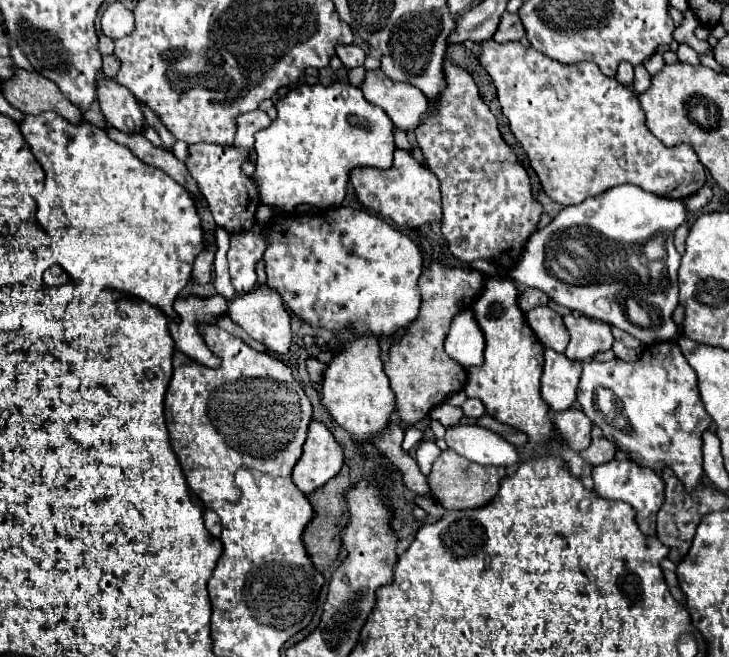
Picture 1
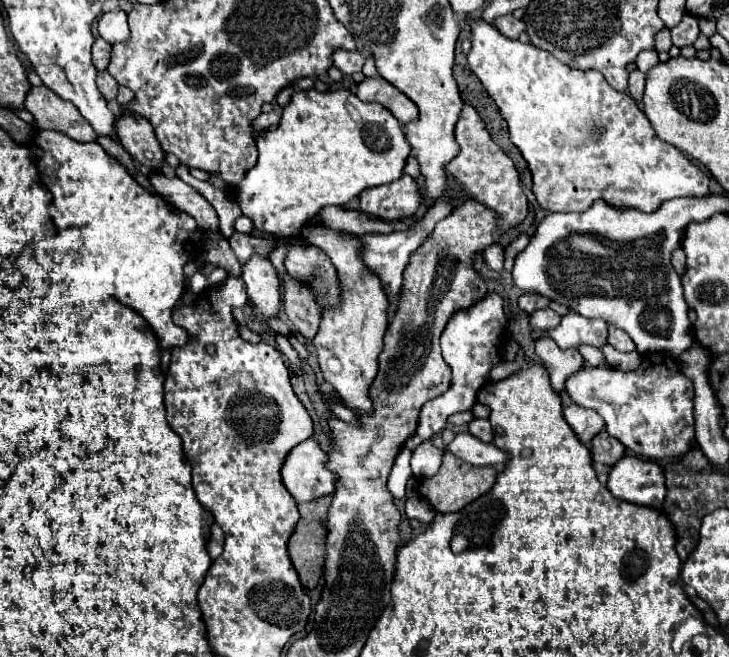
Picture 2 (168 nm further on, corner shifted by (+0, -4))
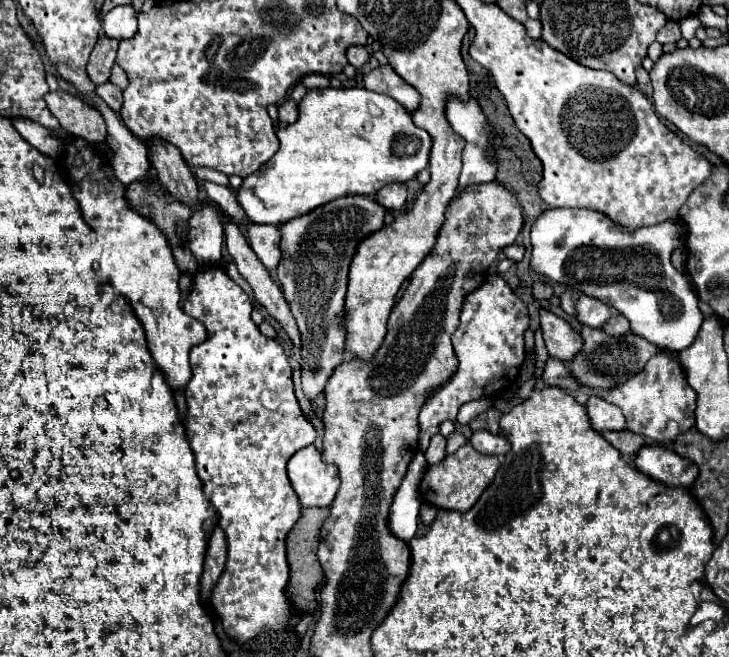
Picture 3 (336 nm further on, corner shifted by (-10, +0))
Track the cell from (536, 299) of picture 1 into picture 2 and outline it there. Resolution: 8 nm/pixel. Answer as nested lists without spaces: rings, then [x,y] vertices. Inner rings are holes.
[[[526,292],[520,296],[518,300],[518,306],[520,310],[524,310],[526,314],[532,314],[534,310],[540,310],[540,308],[546,308],[550,304],[550,300],[542,294],[534,294],[534,292]]]

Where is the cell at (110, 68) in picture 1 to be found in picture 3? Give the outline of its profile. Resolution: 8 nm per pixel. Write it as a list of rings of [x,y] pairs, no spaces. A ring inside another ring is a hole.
[[[106,82],[102,86],[98,86],[96,90],[100,94],[100,98],[112,108],[112,110],[120,110],[122,106],[122,90],[118,86],[114,86],[112,82]]]

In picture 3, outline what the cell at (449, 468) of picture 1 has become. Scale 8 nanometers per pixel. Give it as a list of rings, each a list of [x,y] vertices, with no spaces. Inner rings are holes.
[[[466,444],[466,446],[458,448],[454,454],[448,454],[440,464],[428,466],[428,470],[422,478],[422,484],[420,484],[422,498],[424,498],[424,502],[434,504],[436,508],[466,512],[476,504],[476,500],[482,496],[482,492],[490,486],[498,468],[500,468],[500,462],[496,456],[478,454],[476,450],[472,450],[470,444]]]

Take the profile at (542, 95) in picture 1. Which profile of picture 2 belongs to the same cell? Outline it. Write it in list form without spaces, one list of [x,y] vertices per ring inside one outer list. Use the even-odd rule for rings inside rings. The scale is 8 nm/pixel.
[[[468,18],[468,26],[472,28],[472,50],[466,56],[468,66],[508,122],[510,140],[528,162],[534,180],[532,192],[546,212],[584,212],[596,200],[604,200],[618,210],[654,212],[664,200],[708,194],[710,178],[706,172],[676,146],[662,142],[638,104],[626,92],[614,90],[600,72],[574,70],[550,52],[506,38],[496,26],[480,18]]]

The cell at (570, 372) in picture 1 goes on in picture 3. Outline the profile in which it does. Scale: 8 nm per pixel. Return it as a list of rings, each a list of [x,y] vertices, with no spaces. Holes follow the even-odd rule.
[[[542,310],[540,312],[540,324],[544,332],[546,350],[552,358],[558,358],[562,364],[570,364],[576,354],[582,352],[582,336],[578,336],[566,320],[556,316],[554,312]]]

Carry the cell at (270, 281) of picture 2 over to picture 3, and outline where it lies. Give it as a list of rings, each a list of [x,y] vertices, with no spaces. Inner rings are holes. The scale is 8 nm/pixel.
[[[248,224],[248,242],[266,270],[274,270],[280,262],[280,230],[278,226]]]

